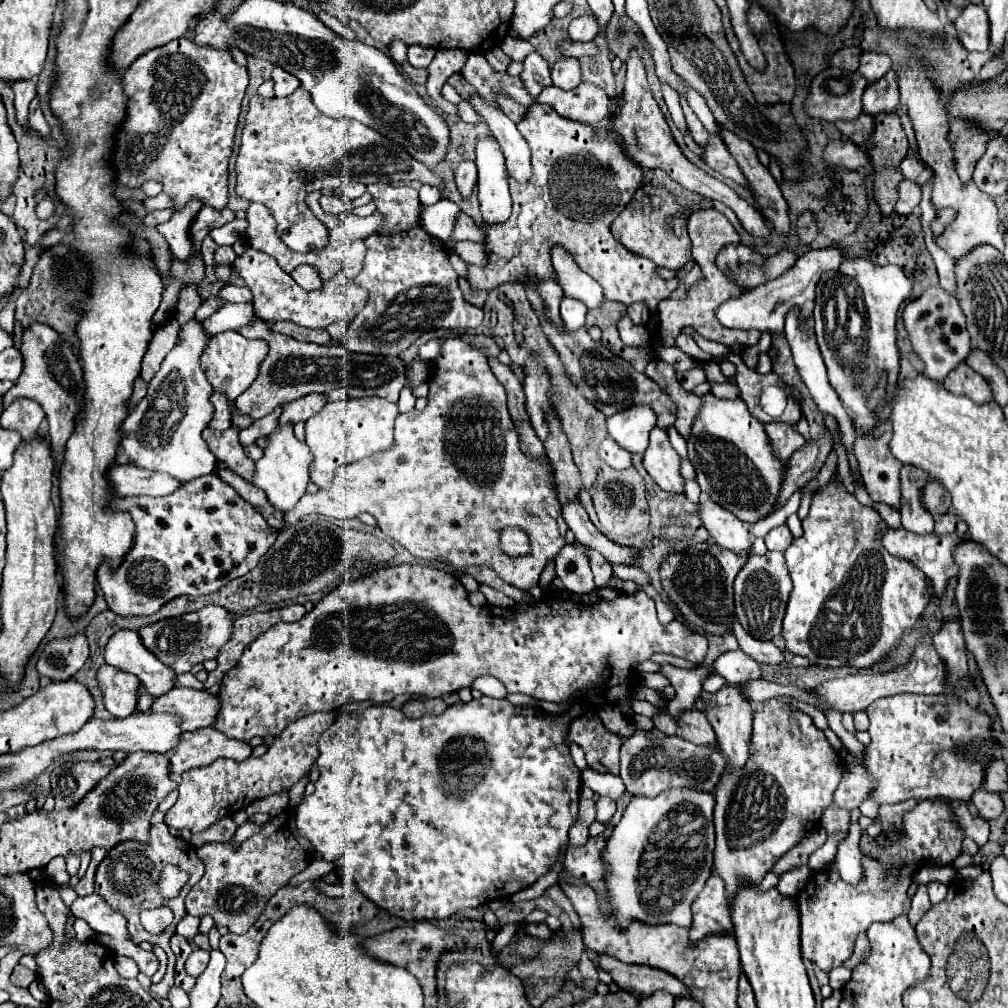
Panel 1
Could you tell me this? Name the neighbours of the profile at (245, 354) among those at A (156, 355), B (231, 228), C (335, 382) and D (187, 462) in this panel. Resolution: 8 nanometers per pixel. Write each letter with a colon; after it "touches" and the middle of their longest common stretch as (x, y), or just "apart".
A: apart
B: apart
C: touches (257, 370)
D: touches (203, 368)

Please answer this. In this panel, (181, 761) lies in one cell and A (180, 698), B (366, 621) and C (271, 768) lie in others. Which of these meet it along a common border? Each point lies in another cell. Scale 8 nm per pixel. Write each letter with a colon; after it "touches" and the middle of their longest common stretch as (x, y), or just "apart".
A: touches (197, 728)
B: touches (229, 736)
C: touches (212, 762)

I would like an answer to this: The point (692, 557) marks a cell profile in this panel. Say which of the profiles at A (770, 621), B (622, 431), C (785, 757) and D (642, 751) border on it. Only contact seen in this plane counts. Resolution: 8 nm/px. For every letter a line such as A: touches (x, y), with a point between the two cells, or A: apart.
A: touches (733, 589)
B: apart
C: apart
D: apart

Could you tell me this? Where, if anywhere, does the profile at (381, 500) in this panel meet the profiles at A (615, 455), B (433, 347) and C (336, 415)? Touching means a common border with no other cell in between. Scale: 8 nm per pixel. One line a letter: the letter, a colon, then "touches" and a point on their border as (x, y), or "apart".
A: apart
B: touches (443, 343)
C: touches (366, 457)

